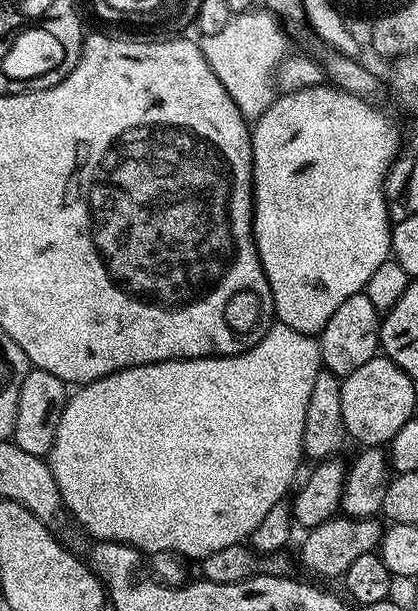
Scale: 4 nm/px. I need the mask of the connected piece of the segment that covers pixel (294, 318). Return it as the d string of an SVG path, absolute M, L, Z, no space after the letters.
M321 83L314 87L306 87L302 91L294 91L293 93L280 93L276 100L272 102L266 112L261 117L255 118L254 124L251 126L252 134L252 234L256 240L256 250L258 251L258 259L262 263L262 271L266 275L266 279L270 283L270 291L272 292L272 307L274 317L277 322L286 327L294 327L294 331L302 331L303 333L311 333L318 335L326 327L326 323L330 319L330 315L334 315L334 311L338 311L338 307L342 307L342 303L346 303L346 299L350 299L350 295L355 293L363 293L367 290L370 283L370 275L374 275L374 271L378 271L378 267L382 267L382 263L389 260L392 251L392 226L393 222L388 219L388 208L386 207L386 199L384 198L384 180L388 174L388 169L398 156L396 148L400 145L400 133L392 126L392 121L371 100L364 100L363 97L356 97L354 94L346 92L340 88L336 88L331 83Z

